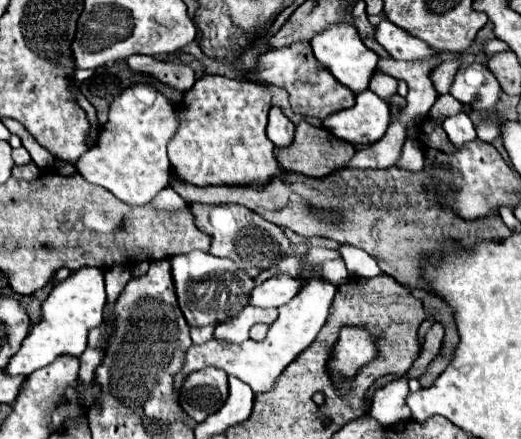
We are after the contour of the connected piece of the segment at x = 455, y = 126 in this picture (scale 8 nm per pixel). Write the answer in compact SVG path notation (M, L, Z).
M459 113L455 117L445 119L443 121L443 131L447 133L447 137L453 145L465 145L467 141L473 141L477 137L475 127L465 113Z

